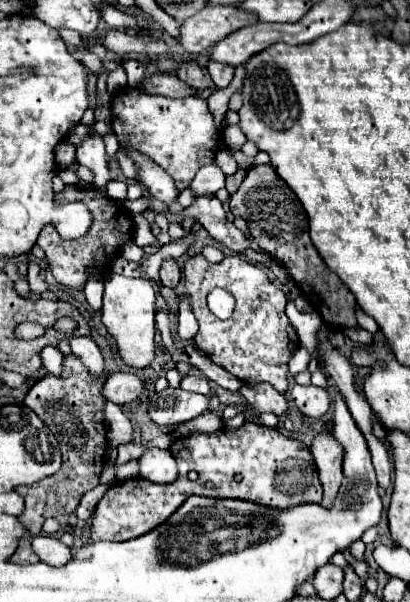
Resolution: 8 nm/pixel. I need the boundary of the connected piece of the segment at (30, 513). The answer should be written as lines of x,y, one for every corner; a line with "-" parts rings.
76,356
64,358
64,376
48,374
40,382
36,382
24,398
24,404
32,408
42,422
56,436
62,450
62,466
58,474
44,478
34,484
18,486
16,492
26,500
26,510
18,516
20,522
32,536
42,532
42,524
46,518
56,518
62,528
66,528
66,518
72,510
76,510
84,492
96,488
100,484
100,474
104,466
104,456
108,450
106,442
106,424
104,424
104,400
102,386
106,376
94,378
80,364

